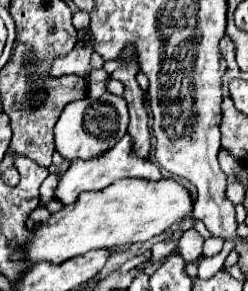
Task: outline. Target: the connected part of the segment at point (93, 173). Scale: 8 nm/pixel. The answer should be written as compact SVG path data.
M125 134L111 150L99 154L99 158L71 162L69 170L59 180L59 186L55 190L55 198L61 200L63 204L71 204L71 202L75 202L75 198L81 192L103 190L103 188L107 188L109 184L113 184L115 180L121 180L121 178L149 178L149 180L163 178L161 172L159 172L159 166L151 164L149 160L143 160L143 158L135 156L135 148L131 146L131 136L129 134Z

